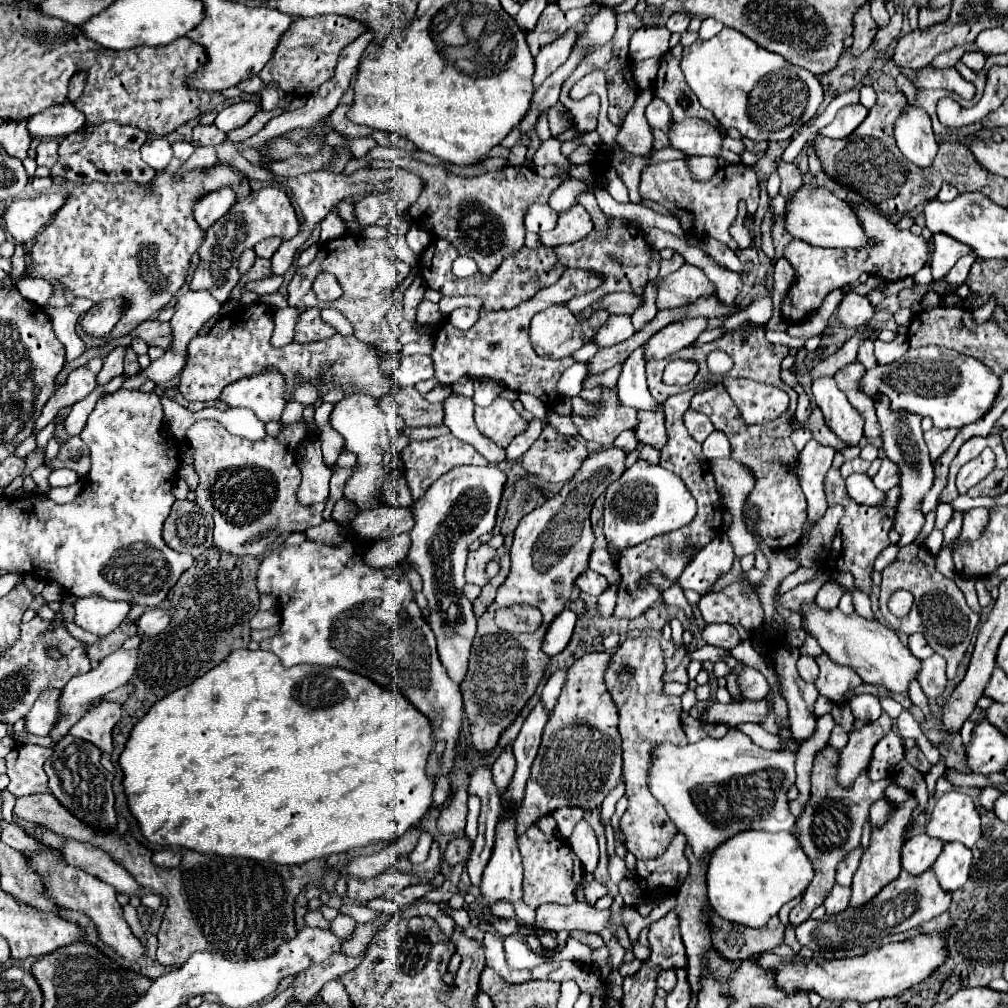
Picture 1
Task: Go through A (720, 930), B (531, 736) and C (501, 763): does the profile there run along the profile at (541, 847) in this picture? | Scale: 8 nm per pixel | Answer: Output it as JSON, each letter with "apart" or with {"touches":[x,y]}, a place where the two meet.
{"A":"apart","B":"apart","C":"apart"}

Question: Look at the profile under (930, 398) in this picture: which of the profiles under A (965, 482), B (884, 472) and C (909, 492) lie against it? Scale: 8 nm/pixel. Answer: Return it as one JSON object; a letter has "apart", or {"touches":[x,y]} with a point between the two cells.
{"A":"apart","B":"apart","C":{"touches":[895,409]}}

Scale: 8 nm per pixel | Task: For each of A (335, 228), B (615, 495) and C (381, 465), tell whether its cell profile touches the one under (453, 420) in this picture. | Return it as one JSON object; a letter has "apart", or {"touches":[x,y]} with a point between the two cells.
{"A":"apart","B":"apart","C":"apart"}

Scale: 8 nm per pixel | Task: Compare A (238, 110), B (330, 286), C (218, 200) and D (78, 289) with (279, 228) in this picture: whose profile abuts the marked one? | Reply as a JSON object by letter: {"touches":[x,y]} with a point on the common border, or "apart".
{"A":"apart","B":"apart","C":{"touches":[222,216]},"D":{"touches":[202,242]}}

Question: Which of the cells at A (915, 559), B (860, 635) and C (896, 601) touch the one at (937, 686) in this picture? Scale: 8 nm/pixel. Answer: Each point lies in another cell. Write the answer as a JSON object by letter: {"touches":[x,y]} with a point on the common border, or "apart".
{"A":{"touches":[945,663]},"B":{"touches":[920,670]},"C":"apart"}

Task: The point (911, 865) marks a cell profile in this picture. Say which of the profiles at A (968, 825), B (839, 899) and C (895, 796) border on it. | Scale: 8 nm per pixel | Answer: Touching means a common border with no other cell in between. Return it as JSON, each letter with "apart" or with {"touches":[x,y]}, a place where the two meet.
{"A":{"touches":[934,837]},"B":"apart","C":"apart"}

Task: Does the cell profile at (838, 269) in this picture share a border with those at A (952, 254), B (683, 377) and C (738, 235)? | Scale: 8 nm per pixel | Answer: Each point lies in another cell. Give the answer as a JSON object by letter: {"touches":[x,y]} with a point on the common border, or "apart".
{"A":{"touches":[929,251]},"B":"apart","C":"apart"}

